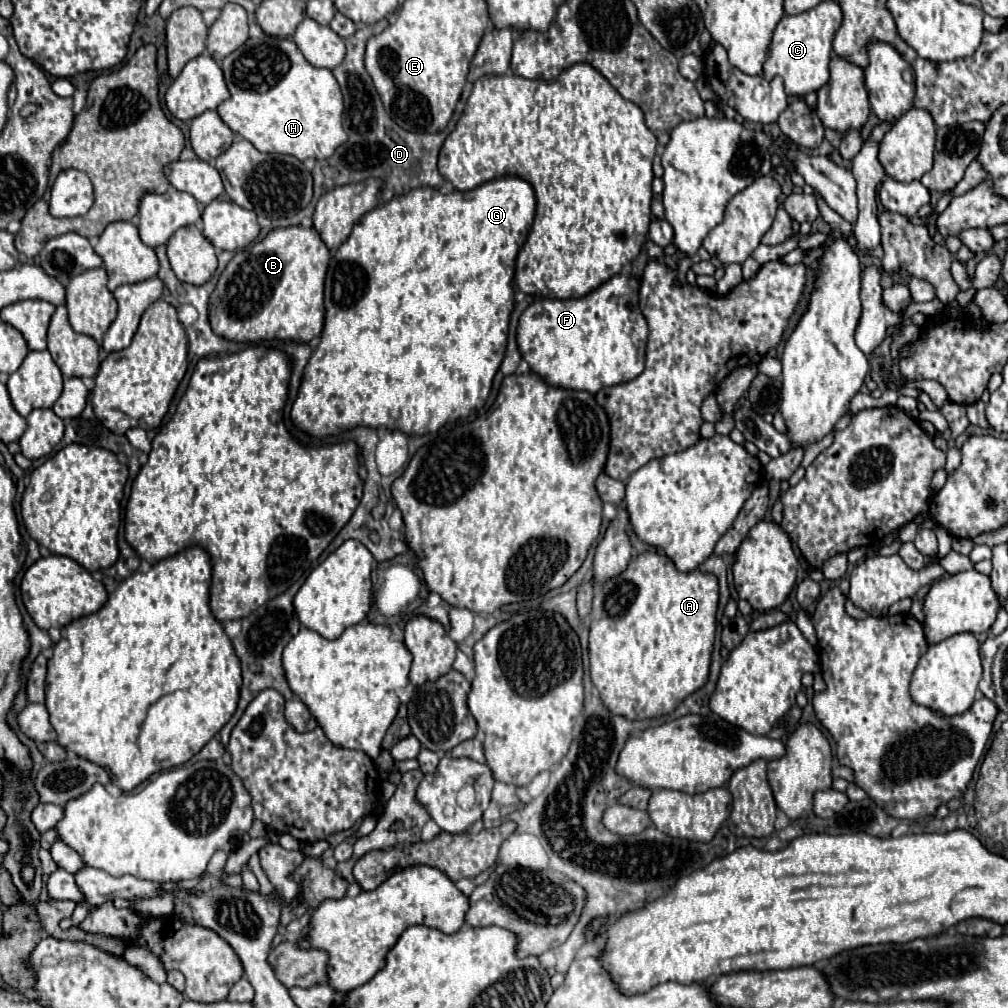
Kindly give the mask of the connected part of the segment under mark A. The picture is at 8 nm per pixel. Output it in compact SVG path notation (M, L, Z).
M657 549L633 557L627 569L595 589L589 661L591 681L611 713L651 719L673 713L709 677L719 583L713 573L681 573Z

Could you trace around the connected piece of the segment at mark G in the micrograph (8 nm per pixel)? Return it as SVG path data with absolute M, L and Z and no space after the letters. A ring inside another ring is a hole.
M505 175L487 181L471 191L453 191L449 195L433 187L419 187L409 191L407 195L393 197L391 201L377 205L373 211L365 213L355 223L349 239L337 249L337 253L329 263L329 271L325 279L325 327L321 333L321 343L317 345L317 349L313 351L305 367L303 383L291 409L293 423L315 437L337 435L357 425L375 427L375 429L377 427L399 429L407 435L425 435L429 431L437 431L449 421L467 417L475 407L481 409L491 393L493 377L499 371L499 365L505 357L509 317L515 307L515 297L513 297L515 259L531 229L535 217L535 203L537 203L535 191L525 179L515 175Z

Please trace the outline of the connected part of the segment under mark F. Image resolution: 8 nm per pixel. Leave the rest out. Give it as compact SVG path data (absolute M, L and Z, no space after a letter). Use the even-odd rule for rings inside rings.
M615 275L609 281L601 283L597 289L593 289L591 293L587 293L585 297L579 297L579 299L537 299L533 305L529 305L519 319L517 343L519 343L521 355L529 363L531 371L539 373L549 385L557 385L557 387L563 387L563 389L581 389L581 391L589 391L589 393L597 393L603 387L611 387L611 385L619 385L619 383L627 383L627 381L637 379L643 373L643 367L645 367L645 343L647 343L647 335L649 335L647 321L645 321L645 317L643 317L643 313L639 311L639 305L637 305L639 287L641 287L641 281L637 277Z

